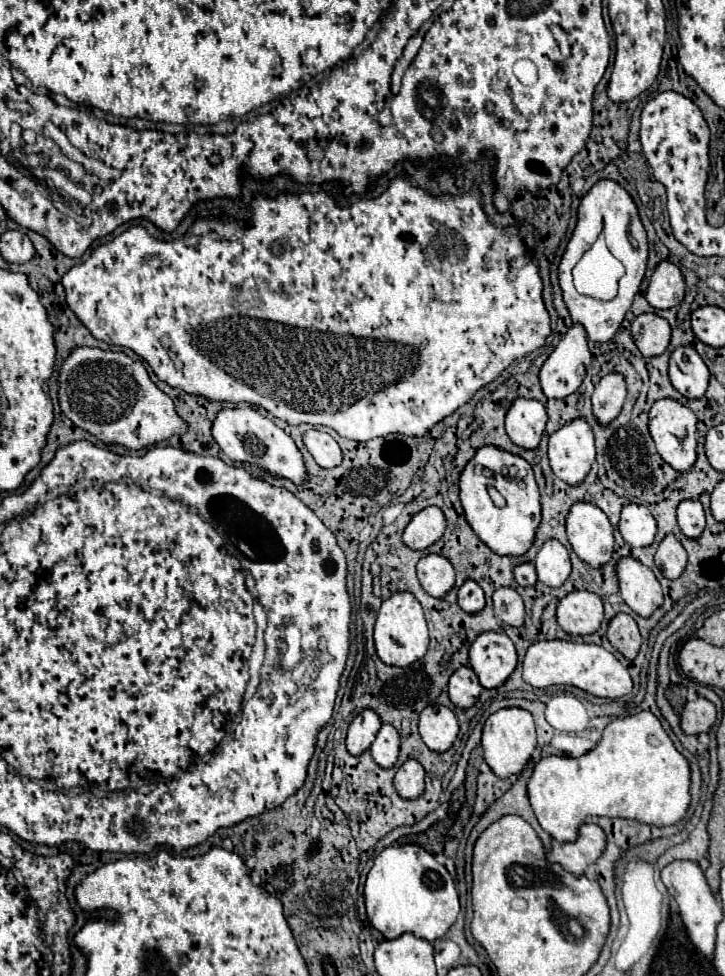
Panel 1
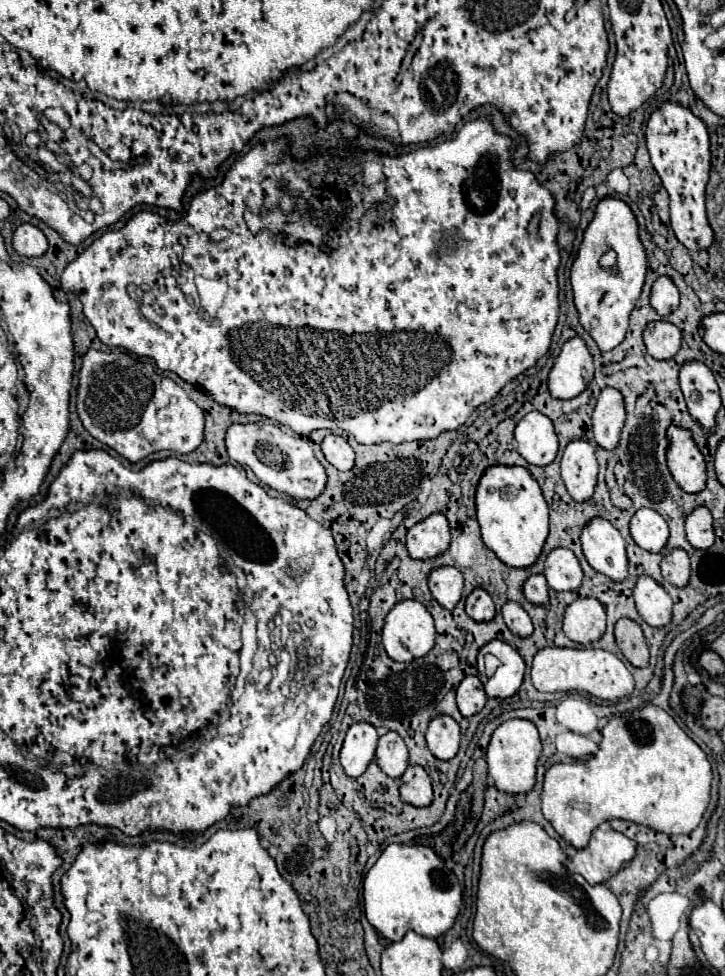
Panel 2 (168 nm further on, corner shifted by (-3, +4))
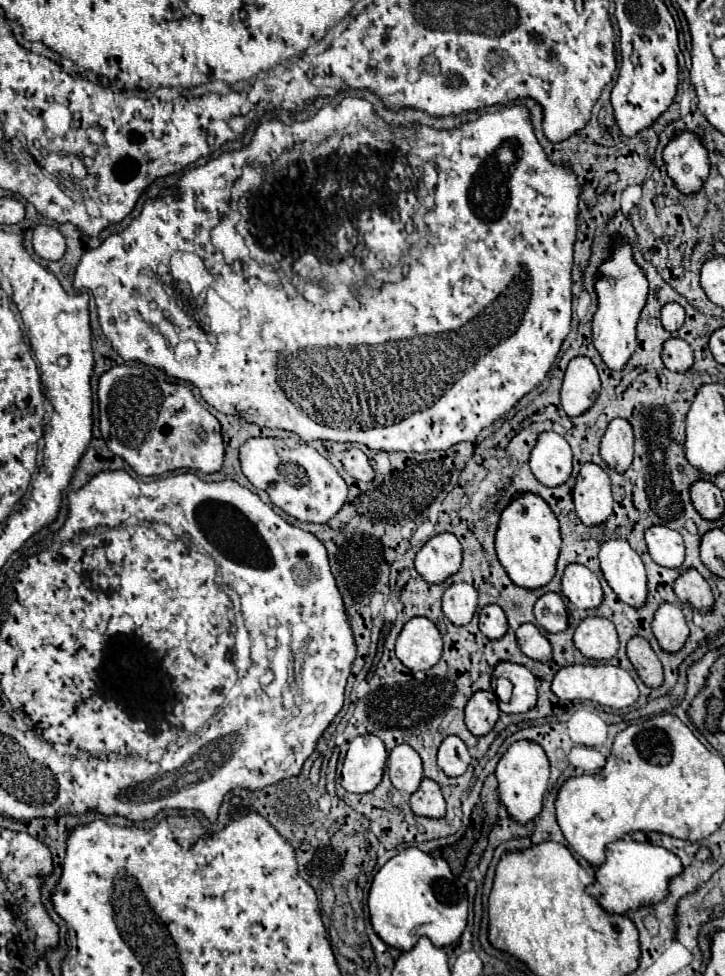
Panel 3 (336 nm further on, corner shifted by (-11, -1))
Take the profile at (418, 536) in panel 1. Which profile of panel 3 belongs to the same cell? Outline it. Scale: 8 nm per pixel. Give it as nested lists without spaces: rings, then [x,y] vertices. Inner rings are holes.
[[[438,534],[430,538],[416,554],[416,572],[428,584],[442,584],[446,578],[456,574],[462,564],[462,546],[454,534]]]

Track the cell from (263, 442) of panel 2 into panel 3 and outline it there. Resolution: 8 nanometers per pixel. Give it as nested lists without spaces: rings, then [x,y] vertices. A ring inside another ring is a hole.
[[[250,438],[240,448],[244,476],[264,490],[272,504],[300,522],[328,522],[346,502],[348,486],[338,470],[298,438]]]

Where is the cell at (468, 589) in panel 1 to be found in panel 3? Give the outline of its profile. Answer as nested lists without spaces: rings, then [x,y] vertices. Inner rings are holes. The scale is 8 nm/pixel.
[[[484,606],[480,612],[480,630],[486,638],[498,640],[508,632],[508,620],[500,606]]]

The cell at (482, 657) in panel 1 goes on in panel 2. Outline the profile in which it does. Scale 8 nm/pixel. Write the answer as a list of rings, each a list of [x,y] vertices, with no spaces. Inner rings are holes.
[[[492,639],[478,651],[478,675],[480,675],[482,683],[484,683],[484,689],[486,689],[488,697],[510,697],[510,695],[514,695],[522,685],[524,671],[526,671],[524,659],[506,641]],[[486,653],[496,655],[498,661],[502,663],[494,671],[492,677],[488,677],[486,669],[484,669],[484,655]]]

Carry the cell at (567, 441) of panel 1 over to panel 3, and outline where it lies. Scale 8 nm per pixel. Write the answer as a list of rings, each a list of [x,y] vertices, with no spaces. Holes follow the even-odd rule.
[[[584,464],[574,486],[576,516],[586,526],[606,522],[612,514],[612,490],[610,478],[598,464]]]

